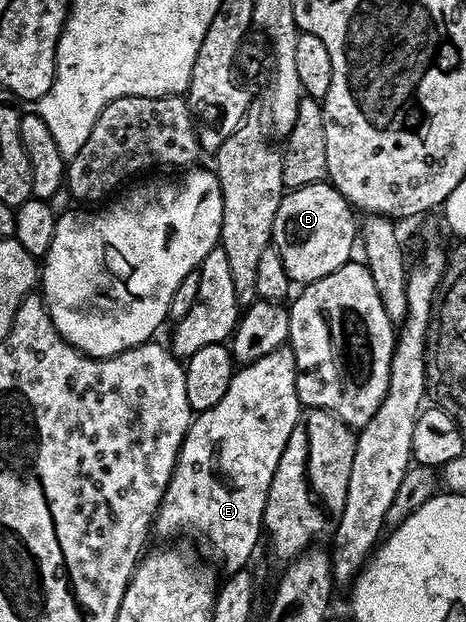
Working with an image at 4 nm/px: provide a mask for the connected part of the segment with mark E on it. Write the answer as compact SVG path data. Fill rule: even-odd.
M291 347L279 348L270 354L266 354L266 358L258 358L258 362L237 367L232 373L232 381L226 390L226 394L222 394L222 402L218 402L218 406L214 406L210 410L199 413L193 419L190 427L188 427L188 433L182 442L180 453L176 459L176 469L166 486L160 508L156 512L154 521L155 535L201 536L212 547L213 554L224 559L225 569L235 570L245 567L249 563L247 560L251 558L252 551L256 548L256 543L259 540L261 543L262 529L264 527L264 507L266 506L266 498L270 490L270 482L274 478L274 470L278 466L278 458L282 458L282 450L286 450L286 442L290 438L294 426L300 421L301 411L302 405L298 398L298 386L296 385L296 363L294 362L294 354Z

